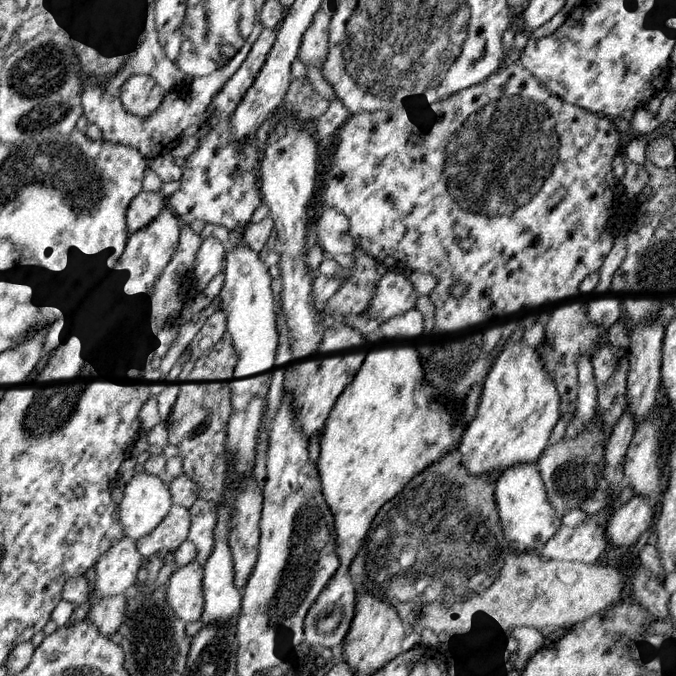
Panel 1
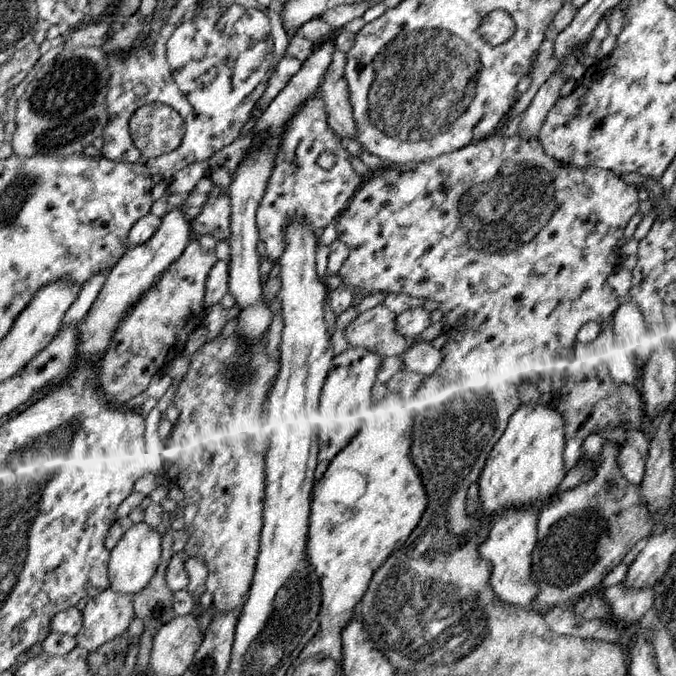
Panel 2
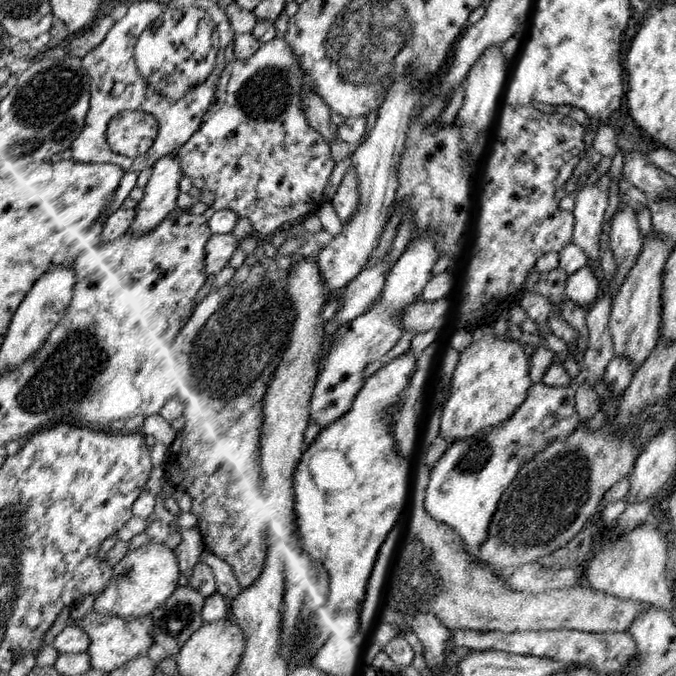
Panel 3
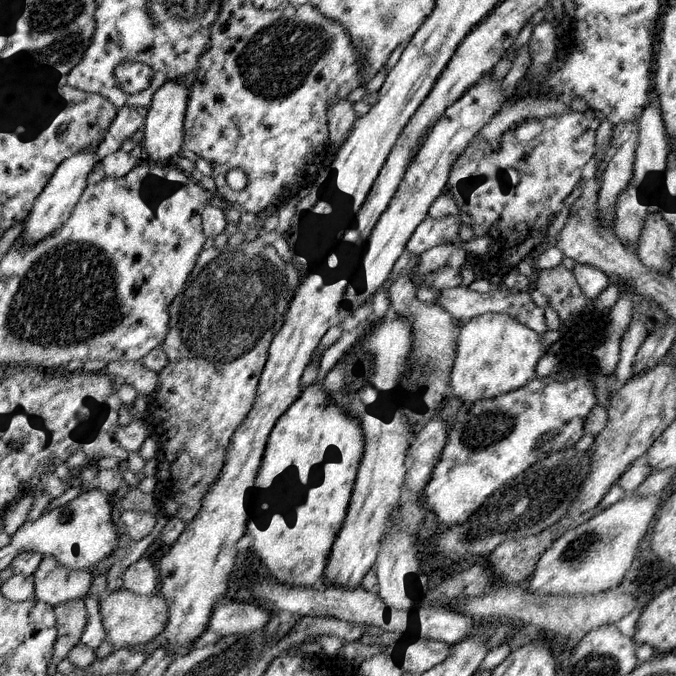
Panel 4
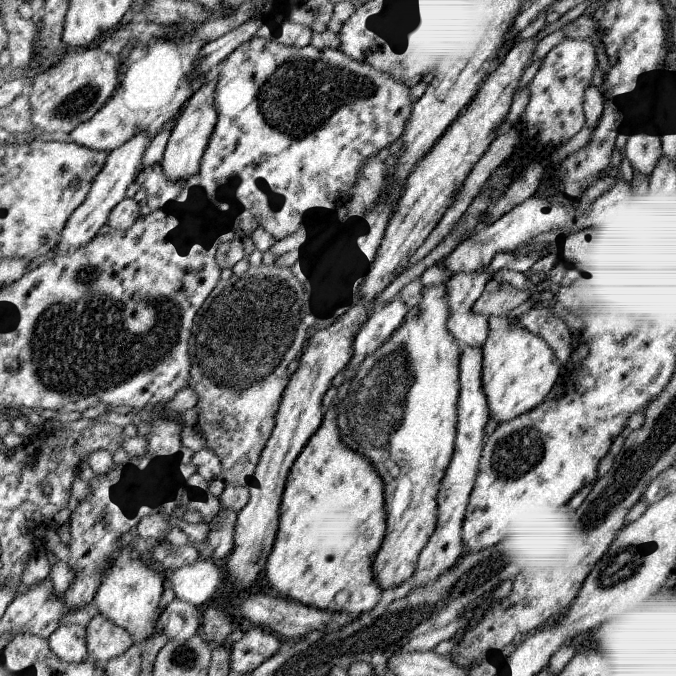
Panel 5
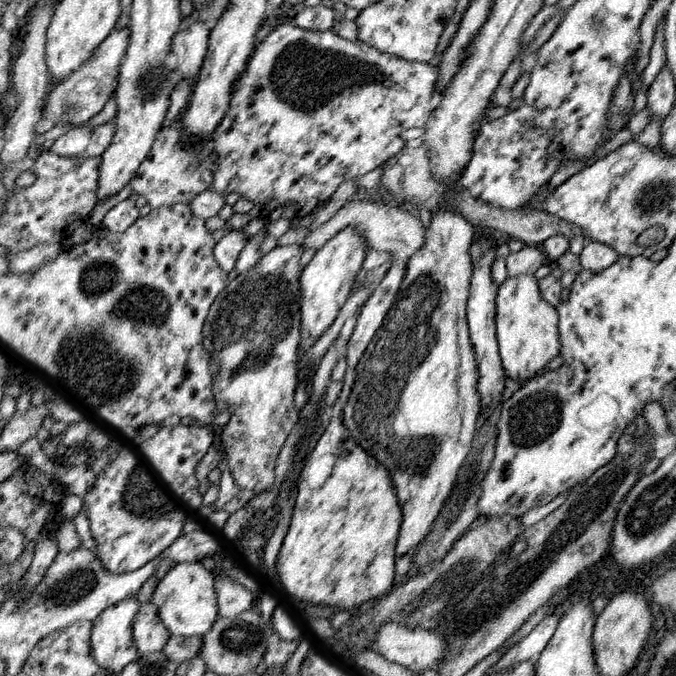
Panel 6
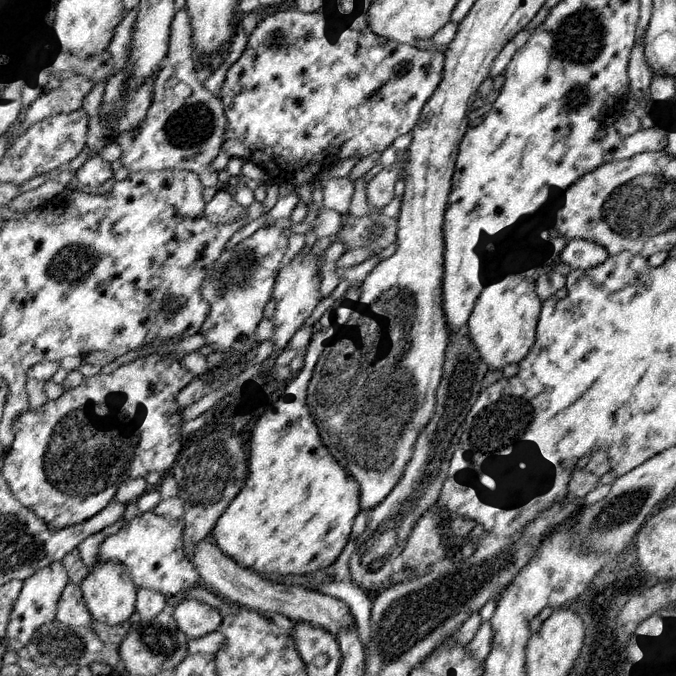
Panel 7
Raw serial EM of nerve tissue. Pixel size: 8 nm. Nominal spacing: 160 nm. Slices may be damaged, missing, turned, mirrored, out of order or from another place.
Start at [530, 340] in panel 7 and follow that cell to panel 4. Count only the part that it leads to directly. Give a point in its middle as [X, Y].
[498, 350]

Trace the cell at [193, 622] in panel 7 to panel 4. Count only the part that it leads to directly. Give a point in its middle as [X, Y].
[243, 617]

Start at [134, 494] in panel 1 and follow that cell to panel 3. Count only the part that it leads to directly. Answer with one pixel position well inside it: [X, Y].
[147, 574]

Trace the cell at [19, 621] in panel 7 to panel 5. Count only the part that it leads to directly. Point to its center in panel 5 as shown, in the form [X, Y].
[70, 643]

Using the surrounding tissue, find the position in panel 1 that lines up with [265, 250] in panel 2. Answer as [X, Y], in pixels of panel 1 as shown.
[264, 217]

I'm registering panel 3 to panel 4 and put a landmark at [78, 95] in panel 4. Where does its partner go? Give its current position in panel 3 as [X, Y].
[77, 166]

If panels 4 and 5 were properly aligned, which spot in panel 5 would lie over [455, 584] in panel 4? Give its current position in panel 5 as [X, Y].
[494, 614]

